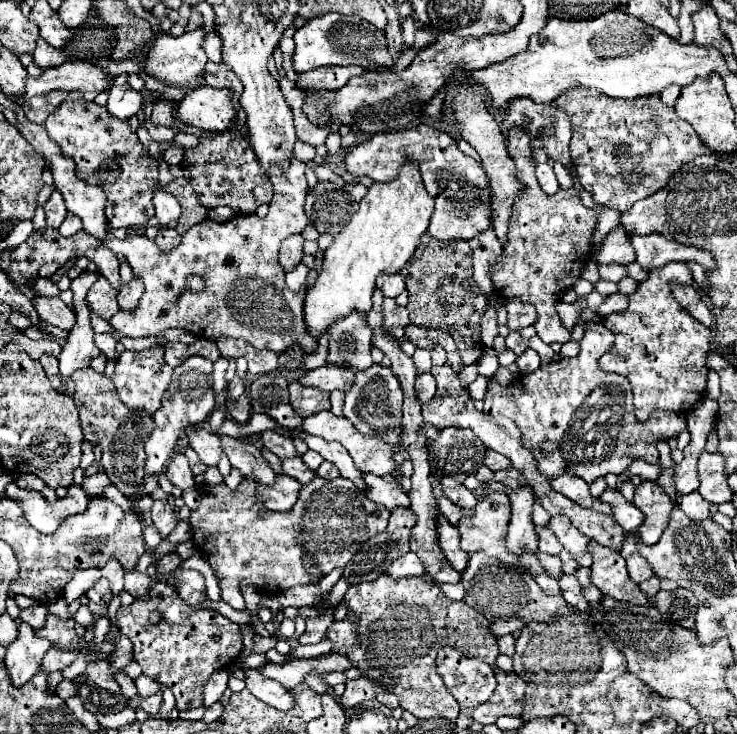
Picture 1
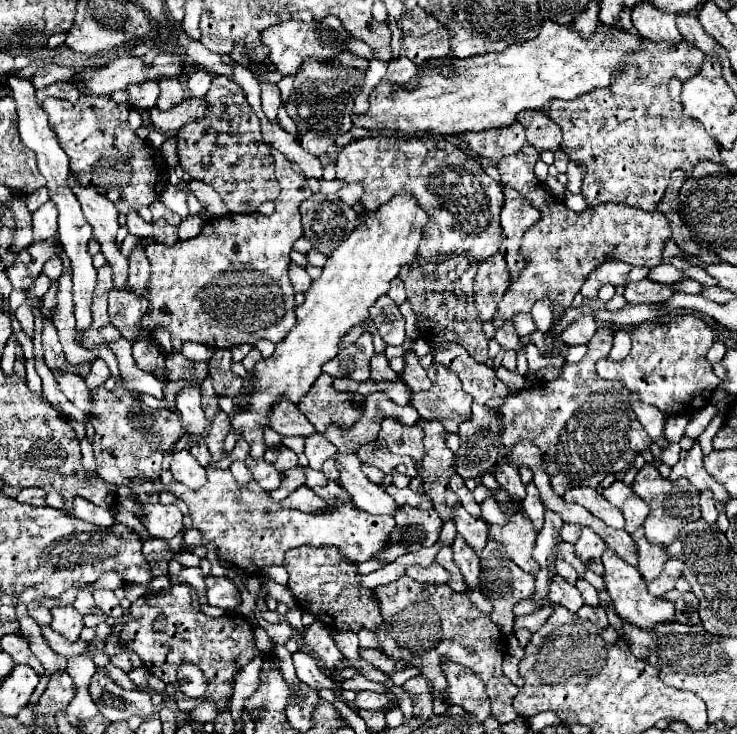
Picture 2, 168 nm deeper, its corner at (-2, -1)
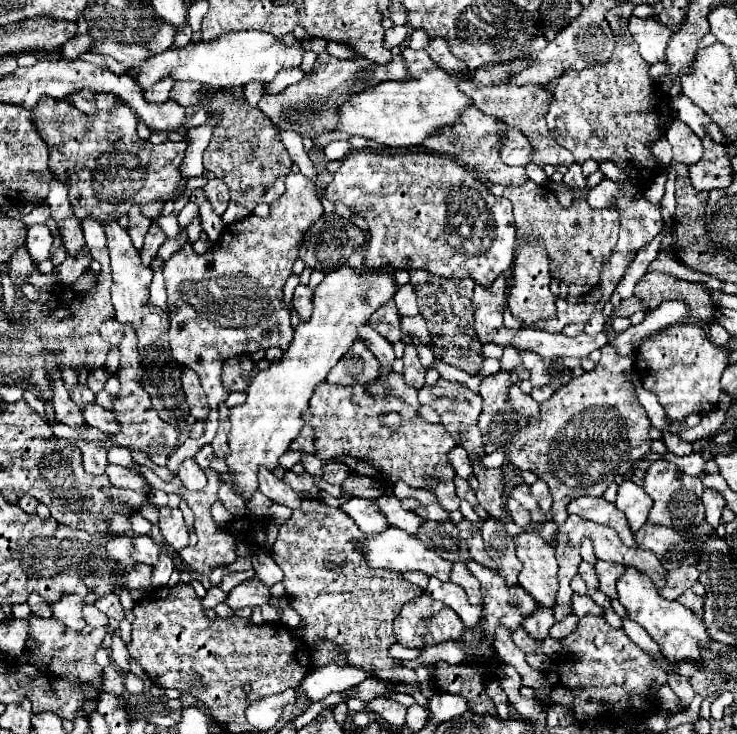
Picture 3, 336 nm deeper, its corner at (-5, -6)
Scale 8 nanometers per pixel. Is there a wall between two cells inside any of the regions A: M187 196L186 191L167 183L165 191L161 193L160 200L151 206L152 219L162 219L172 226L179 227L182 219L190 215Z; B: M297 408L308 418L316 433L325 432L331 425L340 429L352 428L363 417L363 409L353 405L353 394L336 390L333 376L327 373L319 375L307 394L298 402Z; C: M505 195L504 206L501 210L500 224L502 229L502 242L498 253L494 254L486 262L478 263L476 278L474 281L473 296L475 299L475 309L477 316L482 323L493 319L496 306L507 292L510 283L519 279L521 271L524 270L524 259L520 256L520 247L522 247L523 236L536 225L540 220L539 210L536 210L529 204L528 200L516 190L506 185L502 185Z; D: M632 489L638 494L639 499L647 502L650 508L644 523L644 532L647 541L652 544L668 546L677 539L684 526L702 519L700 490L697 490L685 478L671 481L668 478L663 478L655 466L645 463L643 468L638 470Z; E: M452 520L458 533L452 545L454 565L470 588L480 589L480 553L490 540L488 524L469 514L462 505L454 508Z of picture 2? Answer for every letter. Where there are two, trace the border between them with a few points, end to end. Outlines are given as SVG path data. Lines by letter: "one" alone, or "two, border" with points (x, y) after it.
A: two, border (160, 200), (171, 209), (181, 219)
B: one
C: two, border (498, 253), (502, 255), (505, 262), (510, 282)
D: one
E: two, border (458, 535), (468, 545), (479, 555)

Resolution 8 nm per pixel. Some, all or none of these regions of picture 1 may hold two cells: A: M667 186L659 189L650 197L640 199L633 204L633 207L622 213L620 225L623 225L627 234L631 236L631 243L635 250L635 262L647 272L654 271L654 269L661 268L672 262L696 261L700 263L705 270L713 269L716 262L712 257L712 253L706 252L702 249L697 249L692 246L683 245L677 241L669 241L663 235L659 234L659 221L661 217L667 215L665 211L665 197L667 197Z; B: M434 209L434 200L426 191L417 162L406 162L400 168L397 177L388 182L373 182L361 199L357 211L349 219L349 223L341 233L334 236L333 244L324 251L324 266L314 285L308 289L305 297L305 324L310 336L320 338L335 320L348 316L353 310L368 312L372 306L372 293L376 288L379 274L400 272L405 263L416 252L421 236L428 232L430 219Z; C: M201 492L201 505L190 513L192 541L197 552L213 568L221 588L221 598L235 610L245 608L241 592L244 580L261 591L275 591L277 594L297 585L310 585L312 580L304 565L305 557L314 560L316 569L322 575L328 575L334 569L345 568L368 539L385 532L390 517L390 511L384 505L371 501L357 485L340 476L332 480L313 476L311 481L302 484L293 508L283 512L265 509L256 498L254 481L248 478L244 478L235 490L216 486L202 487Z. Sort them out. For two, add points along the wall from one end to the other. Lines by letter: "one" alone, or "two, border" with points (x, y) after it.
A: two, border (658, 233), (651, 232), (631, 236)
B: one
C: one

